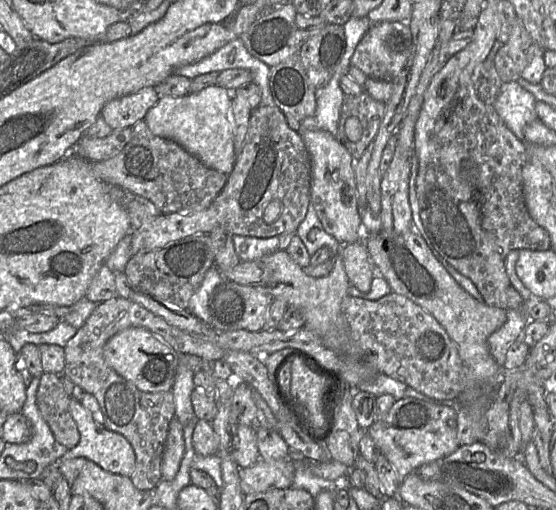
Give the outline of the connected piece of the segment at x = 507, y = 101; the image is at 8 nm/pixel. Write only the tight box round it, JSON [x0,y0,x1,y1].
[495,82,539,141]

